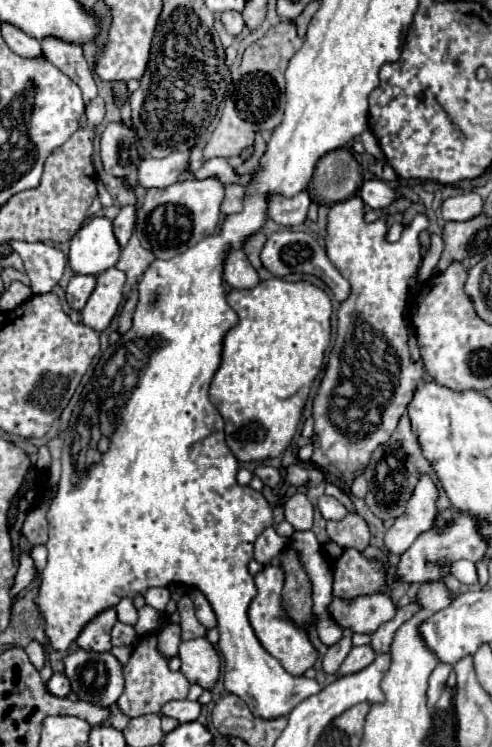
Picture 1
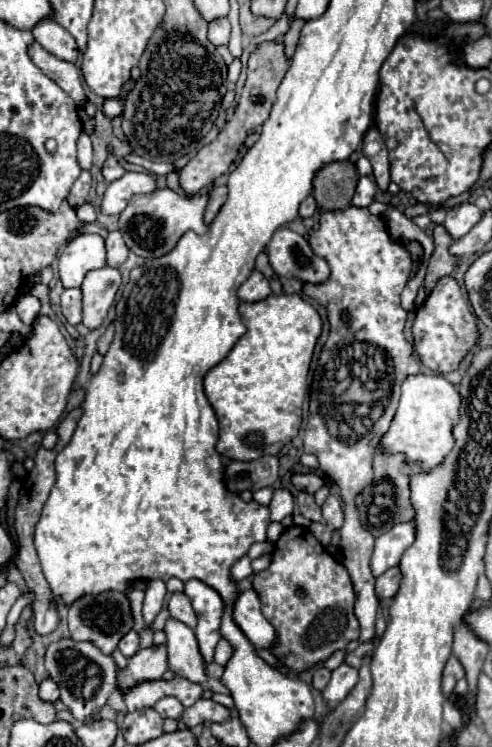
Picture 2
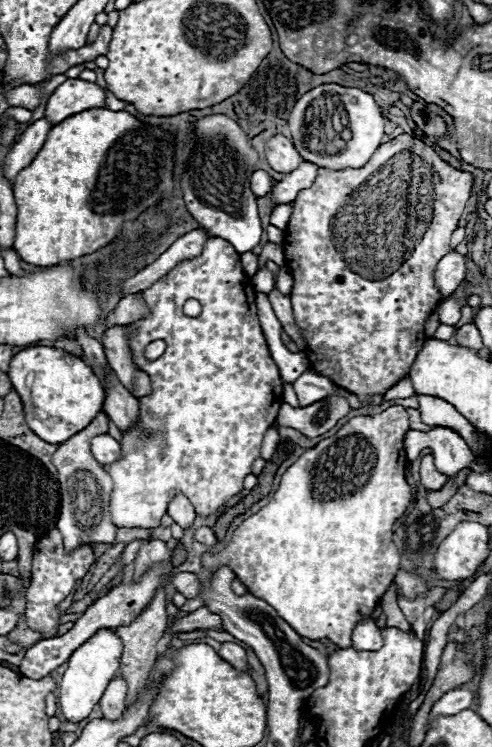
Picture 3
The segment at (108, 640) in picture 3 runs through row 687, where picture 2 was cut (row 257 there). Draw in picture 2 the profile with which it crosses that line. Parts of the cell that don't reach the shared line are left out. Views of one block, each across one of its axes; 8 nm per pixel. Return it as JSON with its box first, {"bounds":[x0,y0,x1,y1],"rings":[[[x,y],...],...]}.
{"bounds":[58,234,106,288],"rings":[[[78,234],[64,246],[58,258],[58,274],[64,288],[80,286],[90,270],[104,266],[106,244],[100,234]]]}

